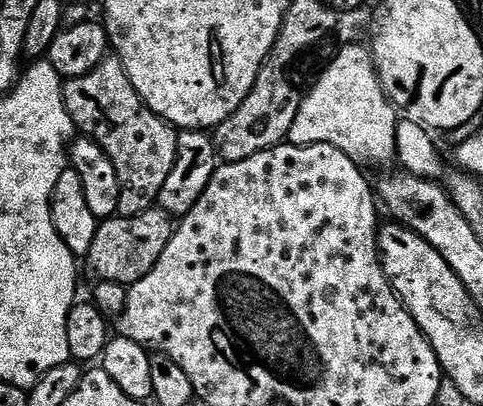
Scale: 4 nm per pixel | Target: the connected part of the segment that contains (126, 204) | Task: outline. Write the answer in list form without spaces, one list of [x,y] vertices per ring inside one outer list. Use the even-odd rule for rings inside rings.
[[[115,56],[104,58],[85,76],[66,79],[63,95],[76,131],[93,139],[117,168],[121,186],[118,217],[135,218],[152,209],[158,203],[161,188],[165,188],[165,180],[169,180],[169,172],[173,172],[179,143],[176,127],[158,118],[143,103],[123,63]]]

